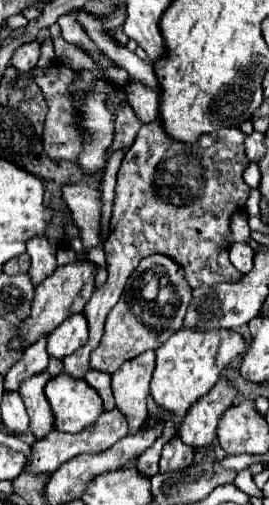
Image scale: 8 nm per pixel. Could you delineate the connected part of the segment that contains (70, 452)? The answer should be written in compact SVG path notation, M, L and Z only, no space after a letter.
M119 409L105 411L101 415L101 421L97 421L97 425L91 425L89 429L83 429L81 433L71 435L71 433L63 433L63 431L57 431L55 429L45 439L35 441L33 443L33 455L29 457L25 469L27 471L33 471L33 473L53 473L53 469L57 469L65 461L73 459L75 455L81 455L81 453L99 453L103 449L109 449L113 443L117 443L119 439L123 439L127 433L129 433L127 417Z

